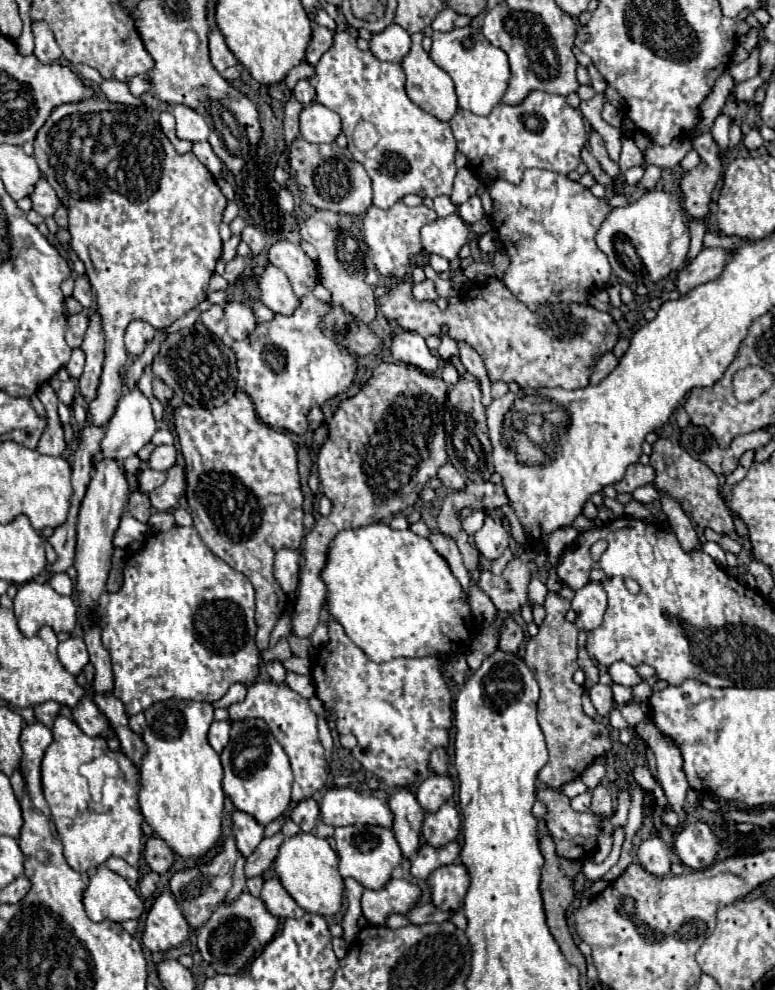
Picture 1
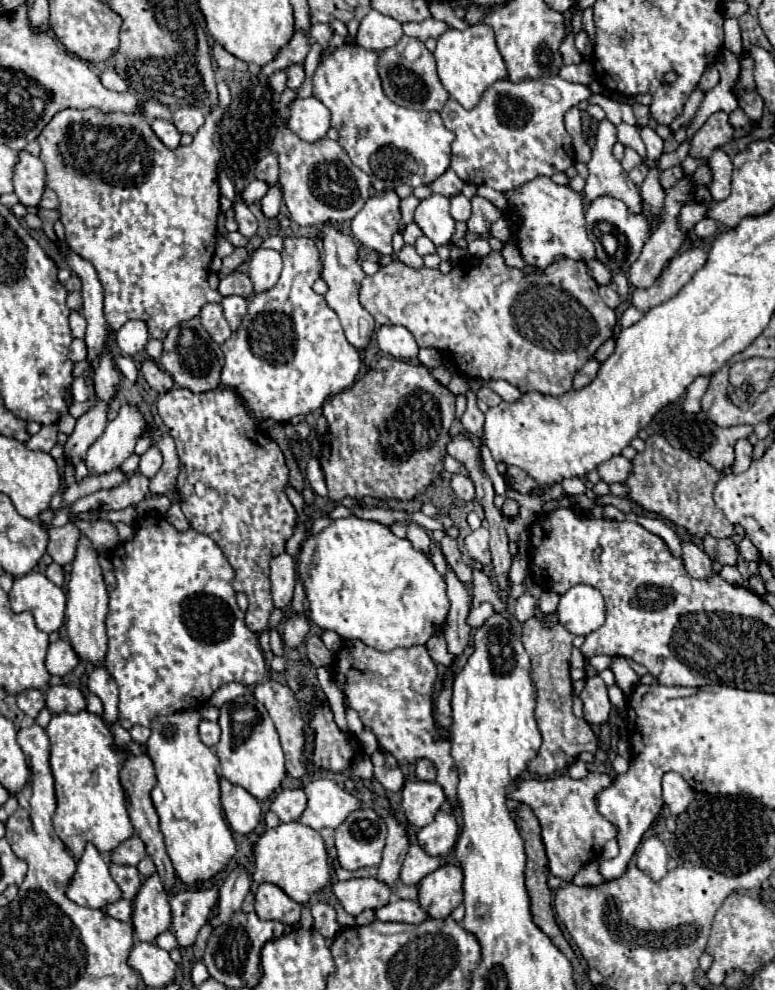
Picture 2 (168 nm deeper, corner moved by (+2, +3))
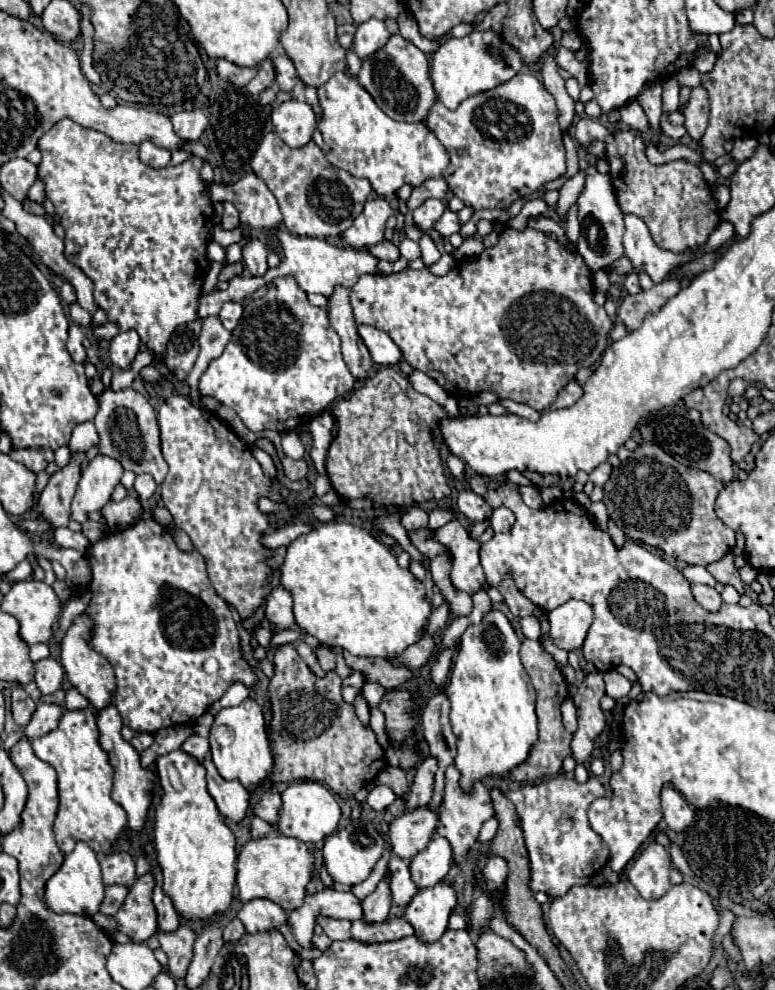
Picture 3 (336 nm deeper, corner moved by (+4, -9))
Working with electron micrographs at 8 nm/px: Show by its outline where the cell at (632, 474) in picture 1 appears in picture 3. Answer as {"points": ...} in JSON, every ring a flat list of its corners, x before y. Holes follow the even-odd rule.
{"points":[[604,462,604,464,598,464,588,476,590,476,590,480,592,480,596,486,604,486,606,480,610,478,610,472,612,472,612,466,610,466,608,462]]}

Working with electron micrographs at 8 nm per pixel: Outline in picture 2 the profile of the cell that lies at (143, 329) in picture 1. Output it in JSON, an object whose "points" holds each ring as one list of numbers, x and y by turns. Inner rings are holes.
{"points":[[128,320,116,332,116,344,126,356,138,356,148,342,148,328,142,320]]}

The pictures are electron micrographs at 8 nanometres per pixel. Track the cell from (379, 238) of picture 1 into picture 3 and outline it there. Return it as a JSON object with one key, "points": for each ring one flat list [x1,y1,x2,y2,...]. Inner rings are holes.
{"points":[[384,198,366,200,362,214,342,234,344,242,352,248,368,248,384,240,384,224,392,216,392,208]]}

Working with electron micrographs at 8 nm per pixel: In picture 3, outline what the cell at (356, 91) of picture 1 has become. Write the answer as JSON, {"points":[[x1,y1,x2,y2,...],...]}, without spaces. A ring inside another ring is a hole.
{"points":[[336,72,318,88,318,100,324,108,320,132,324,136,324,154,328,162,356,178,370,180,374,192,386,200,396,194,402,184,420,186,428,178,440,178,448,166,448,152,428,130,424,122,396,122,386,116,372,96,346,72]]}

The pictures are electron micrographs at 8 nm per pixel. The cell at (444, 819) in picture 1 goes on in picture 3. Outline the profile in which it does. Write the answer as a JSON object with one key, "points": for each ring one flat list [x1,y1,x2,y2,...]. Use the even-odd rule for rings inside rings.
{"points":[[434,836,430,844,410,860,410,874,416,888,432,888,448,874,452,864,452,848,446,838]]}

